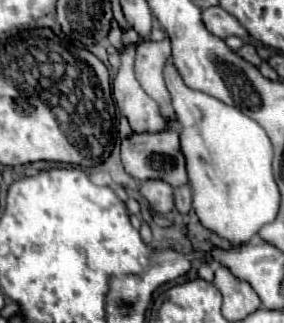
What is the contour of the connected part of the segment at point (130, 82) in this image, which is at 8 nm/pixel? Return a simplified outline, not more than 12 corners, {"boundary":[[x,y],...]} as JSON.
{"boundary":[[134,48],[120,54],[112,94],[136,132],[164,130],[156,102],[134,76]]}

